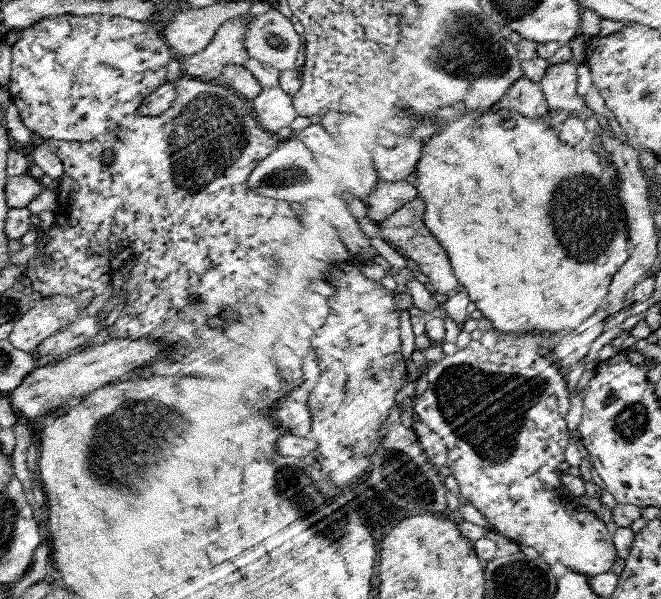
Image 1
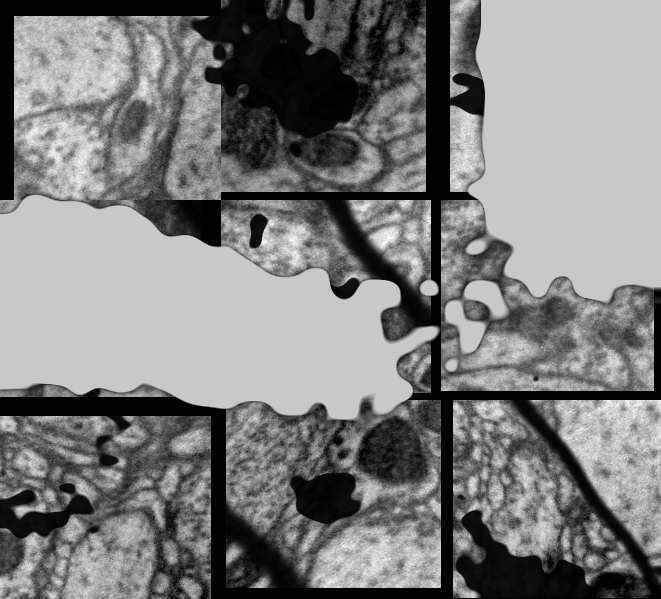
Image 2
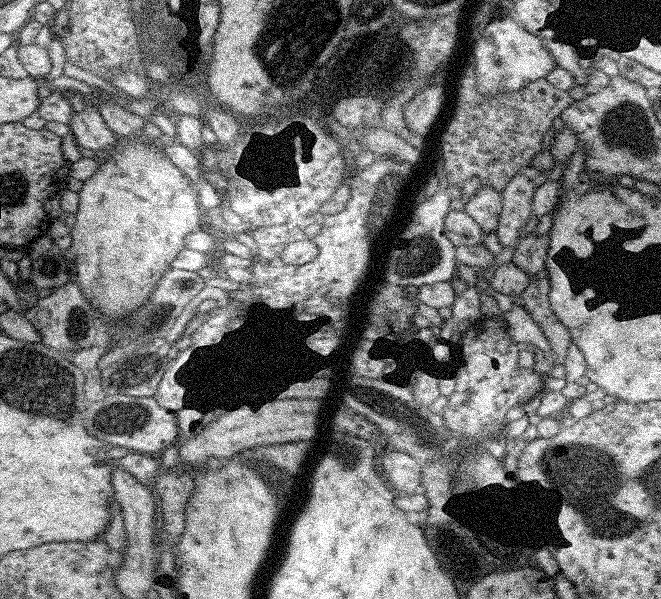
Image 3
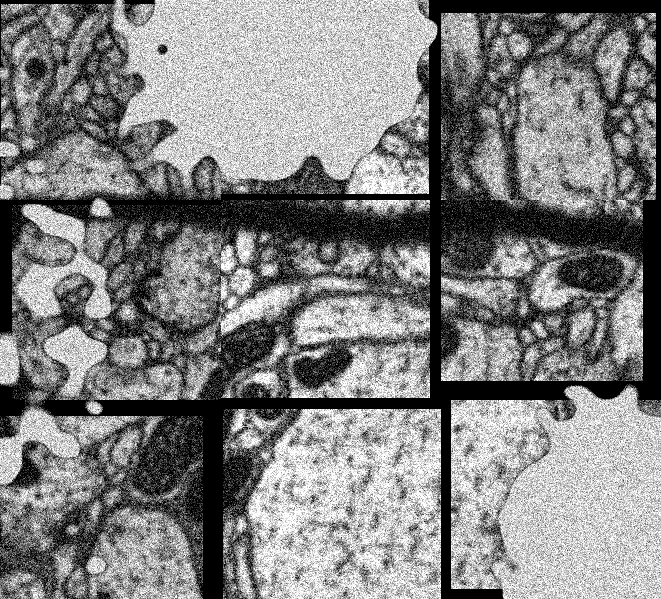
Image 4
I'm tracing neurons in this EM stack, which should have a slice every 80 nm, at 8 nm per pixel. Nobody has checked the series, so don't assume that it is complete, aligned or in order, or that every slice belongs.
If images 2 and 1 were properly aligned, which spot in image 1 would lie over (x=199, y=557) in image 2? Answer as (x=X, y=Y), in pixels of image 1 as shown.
(x=53, y=132)

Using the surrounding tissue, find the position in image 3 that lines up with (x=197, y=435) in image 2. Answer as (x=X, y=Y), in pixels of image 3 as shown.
(x=202, y=96)

